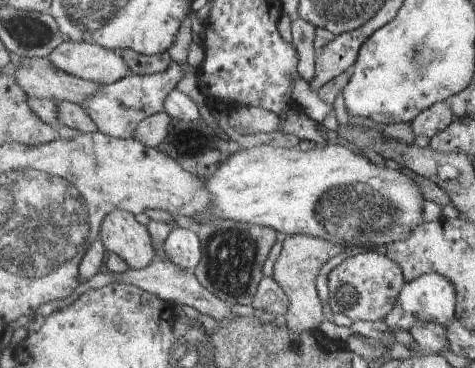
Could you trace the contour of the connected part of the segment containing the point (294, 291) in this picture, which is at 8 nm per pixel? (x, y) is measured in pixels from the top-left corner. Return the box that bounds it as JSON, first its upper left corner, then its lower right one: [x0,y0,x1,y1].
[274,234,347,334]

